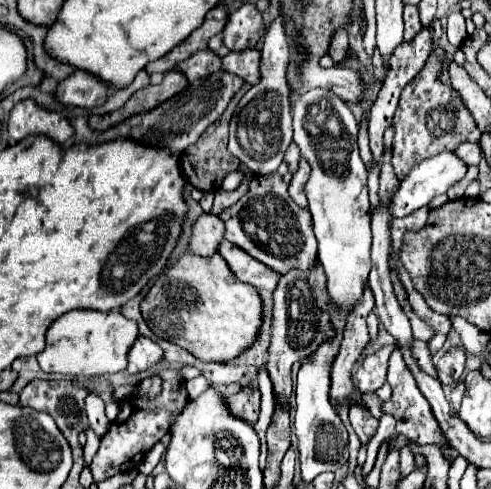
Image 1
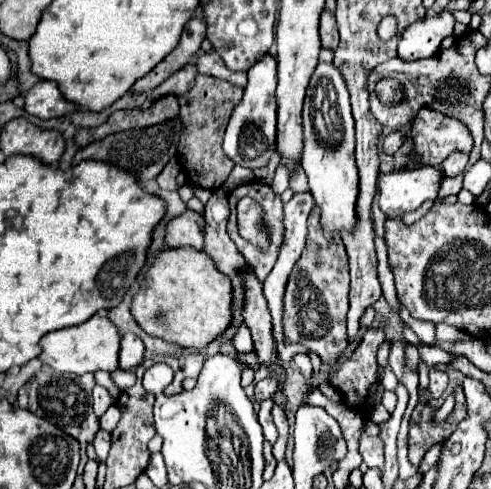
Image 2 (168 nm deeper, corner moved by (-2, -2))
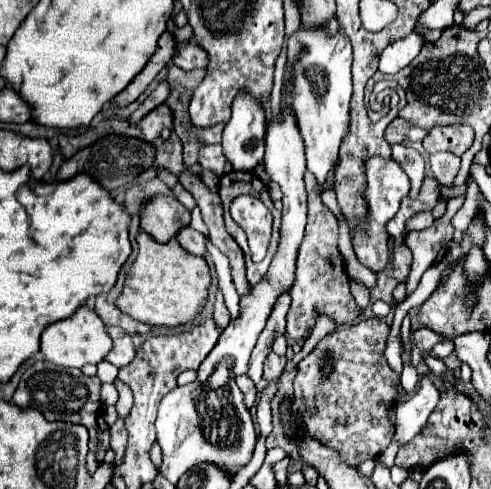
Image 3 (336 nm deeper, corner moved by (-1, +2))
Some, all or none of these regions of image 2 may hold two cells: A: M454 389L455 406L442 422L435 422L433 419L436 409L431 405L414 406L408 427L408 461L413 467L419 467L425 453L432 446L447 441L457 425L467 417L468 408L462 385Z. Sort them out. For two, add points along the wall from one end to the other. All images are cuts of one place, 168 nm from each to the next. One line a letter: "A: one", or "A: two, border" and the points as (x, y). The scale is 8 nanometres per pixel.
A: one

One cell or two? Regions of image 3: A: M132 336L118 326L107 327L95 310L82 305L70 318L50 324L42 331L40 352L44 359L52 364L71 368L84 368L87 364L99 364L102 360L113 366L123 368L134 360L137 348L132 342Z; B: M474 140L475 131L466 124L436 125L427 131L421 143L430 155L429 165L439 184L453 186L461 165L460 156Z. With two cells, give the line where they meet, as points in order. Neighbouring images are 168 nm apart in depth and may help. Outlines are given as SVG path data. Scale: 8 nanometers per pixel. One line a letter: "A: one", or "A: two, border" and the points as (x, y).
A: two, border (107, 327), (106, 330), (112, 341), (112, 346), (105, 355), (106, 358)
B: two, border (430, 155), (435, 151), (448, 150), (459, 156)

